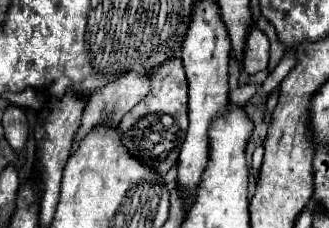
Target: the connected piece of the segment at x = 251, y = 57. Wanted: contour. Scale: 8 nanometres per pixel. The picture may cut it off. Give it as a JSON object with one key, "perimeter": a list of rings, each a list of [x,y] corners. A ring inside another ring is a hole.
{"perimeter":[[[255,26],[247,38],[247,50],[243,56],[243,70],[257,74],[269,64],[269,38]]]}

